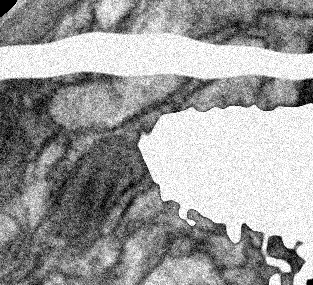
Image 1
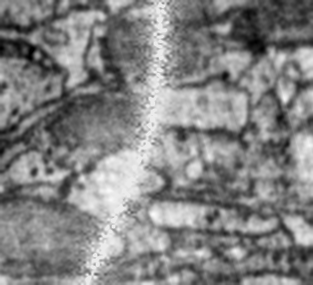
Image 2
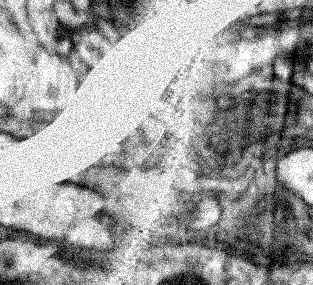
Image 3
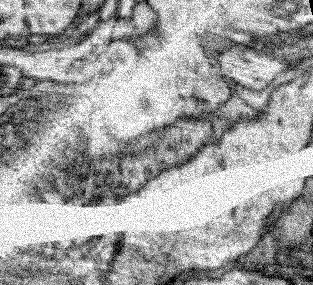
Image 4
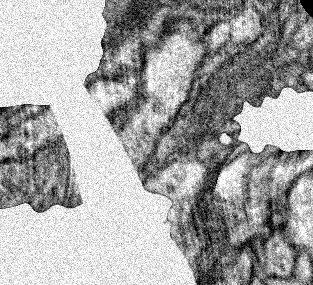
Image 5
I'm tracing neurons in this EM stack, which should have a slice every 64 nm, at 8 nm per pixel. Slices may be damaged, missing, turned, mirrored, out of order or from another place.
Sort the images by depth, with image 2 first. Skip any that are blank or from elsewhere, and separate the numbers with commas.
2, 5, 1, 4, 3

